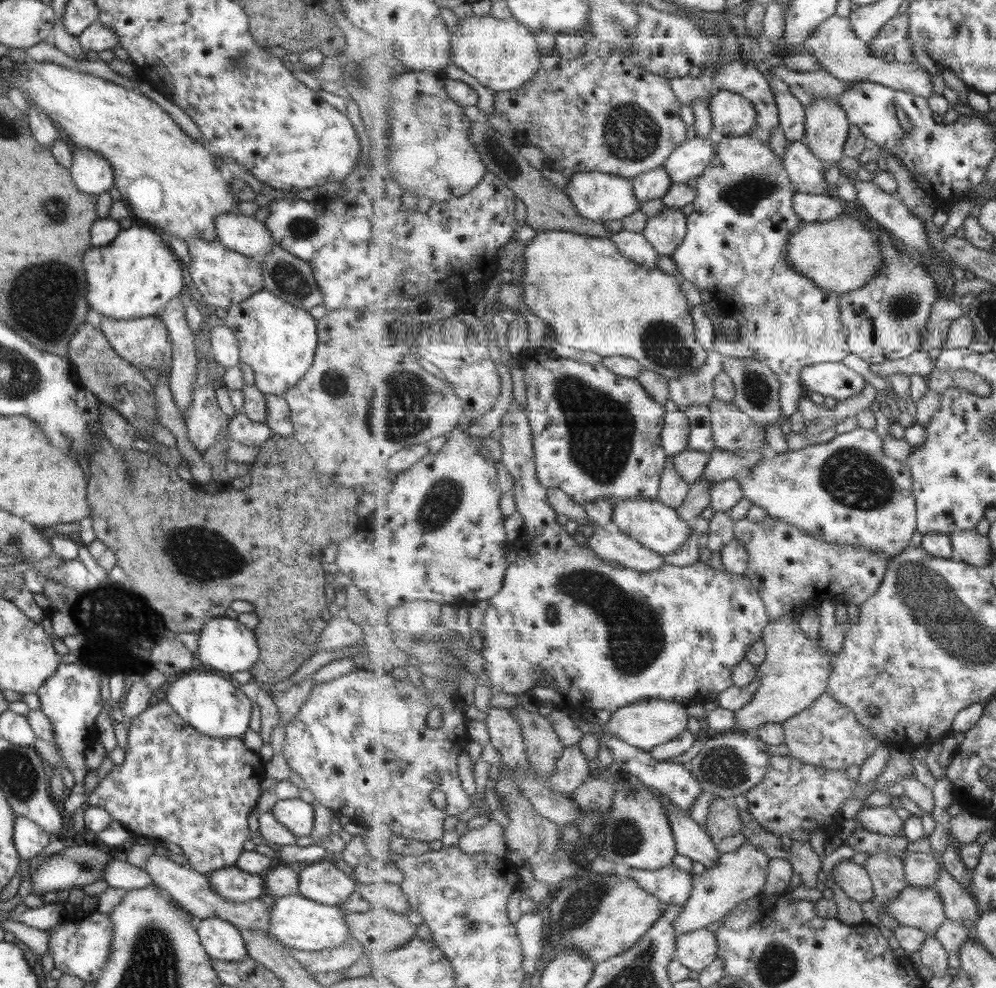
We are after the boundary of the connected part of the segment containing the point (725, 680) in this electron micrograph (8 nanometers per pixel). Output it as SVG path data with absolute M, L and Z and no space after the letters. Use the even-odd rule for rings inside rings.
M514 400L508 413L503 416L502 426L502 436L498 438L502 450L501 462L513 477L514 484L511 491L516 500L518 512L523 516L525 526L521 535L523 544L521 544L516 561L512 563L506 574L505 587L489 600L489 605L485 610L483 626L480 629L485 633L484 644L477 642L477 646L482 650L481 656L486 661L484 672L488 675L490 682L494 686L499 686L502 692L507 694L515 696L527 694L530 700L537 705L554 702L557 709L565 709L567 712L577 714L585 713L587 710L609 710L613 713L632 703L648 699L679 702L687 706L692 700L703 703L707 694L720 695L724 690L732 688L734 669L744 661L751 647L759 640L763 640L765 628L771 621L764 599L761 598L760 591L751 583L751 580L745 575L724 571L717 563L707 566L703 562L697 562L693 566L683 567L666 563L665 566L661 566L661 570L653 570L653 572L631 570L628 567L613 568L590 547L575 542L574 538L565 532L564 526L557 524L557 512L549 506L547 487L542 485L537 474L536 452L528 411L523 410L519 402Z

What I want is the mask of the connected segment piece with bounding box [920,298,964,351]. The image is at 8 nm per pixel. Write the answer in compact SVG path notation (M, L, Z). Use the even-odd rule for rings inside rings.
M941 298L932 306L929 324L923 330L923 338L920 350L933 350L942 348L946 343L951 322L963 317L963 308L954 298Z

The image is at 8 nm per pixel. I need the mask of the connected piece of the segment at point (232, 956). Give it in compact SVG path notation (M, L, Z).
M213 915L197 920L195 927L207 956L233 962L246 955L245 939L230 922Z

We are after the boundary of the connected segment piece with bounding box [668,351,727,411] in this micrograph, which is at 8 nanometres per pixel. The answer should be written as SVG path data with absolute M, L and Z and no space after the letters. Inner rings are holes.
M711 351L700 370L684 374L682 377L668 379L670 400L674 401L681 411L693 405L709 407L716 397L715 377L724 370L726 359L727 356L722 356L720 352Z

